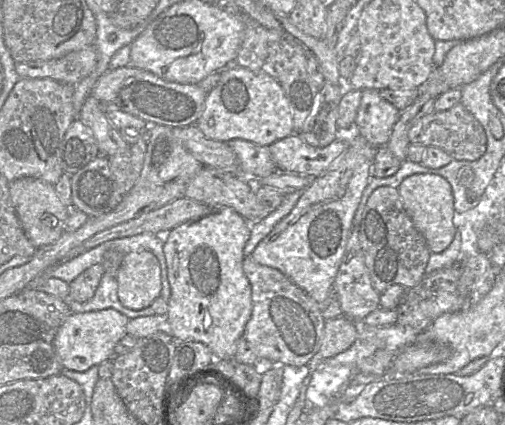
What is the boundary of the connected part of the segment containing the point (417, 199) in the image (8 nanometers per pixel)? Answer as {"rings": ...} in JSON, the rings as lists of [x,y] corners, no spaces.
{"rings":[[[414,174],[405,178],[397,189],[405,211],[423,236],[430,252],[444,251],[452,242],[456,232],[453,225],[455,210],[449,182],[436,174]]]}

